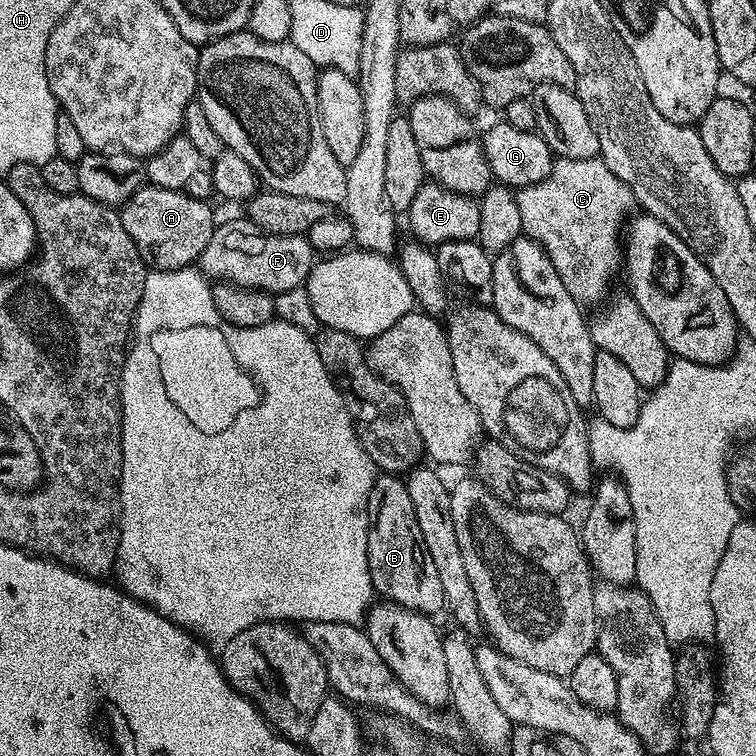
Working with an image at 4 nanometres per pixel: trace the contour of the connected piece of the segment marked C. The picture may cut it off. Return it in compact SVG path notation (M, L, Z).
M560 158L553 163L550 174L546 174L542 182L519 189L516 201L518 211L522 213L523 235L542 246L550 262L554 262L554 270L558 270L562 286L570 290L577 304L599 305L609 295L608 283L611 282L612 275L622 268L622 229L629 219L628 211L634 208L632 192L626 182L622 182L618 174L614 174L614 170L604 164L603 159Z

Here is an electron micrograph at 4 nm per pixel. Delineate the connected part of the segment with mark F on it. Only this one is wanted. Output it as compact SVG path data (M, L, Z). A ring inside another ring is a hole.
M241 218L241 220L228 220L225 224L224 221L217 223L210 242L206 242L206 250L202 250L198 268L212 282L227 282L243 288L256 288L260 292L277 294L301 287L312 273L313 263L314 253L307 235L275 236L261 230L251 220Z

